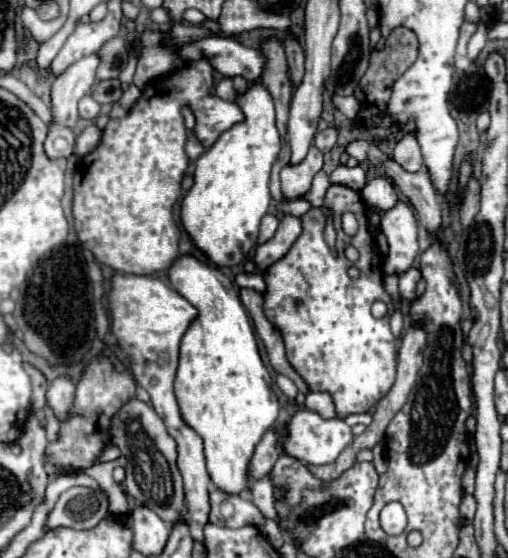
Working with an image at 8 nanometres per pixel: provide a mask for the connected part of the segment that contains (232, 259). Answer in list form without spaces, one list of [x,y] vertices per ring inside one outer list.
[[[221,79],[215,85],[215,95],[225,99],[225,101],[233,101],[241,107],[245,119],[237,125],[233,125],[231,129],[227,129],[213,147],[209,147],[209,151],[205,151],[195,167],[195,185],[191,187],[191,191],[183,197],[183,205],[181,205],[181,221],[183,227],[189,231],[193,243],[219,267],[231,267],[231,265],[239,265],[247,253],[253,249],[253,245],[257,243],[257,233],[259,233],[259,223],[261,217],[269,211],[269,203],[271,203],[271,195],[269,195],[269,173],[271,167],[281,151],[281,137],[279,131],[275,127],[275,105],[273,105],[273,97],[269,93],[269,89],[265,89],[265,85],[261,81],[249,83],[247,91],[243,95],[239,95],[233,87],[233,83],[229,83],[227,79]]]

